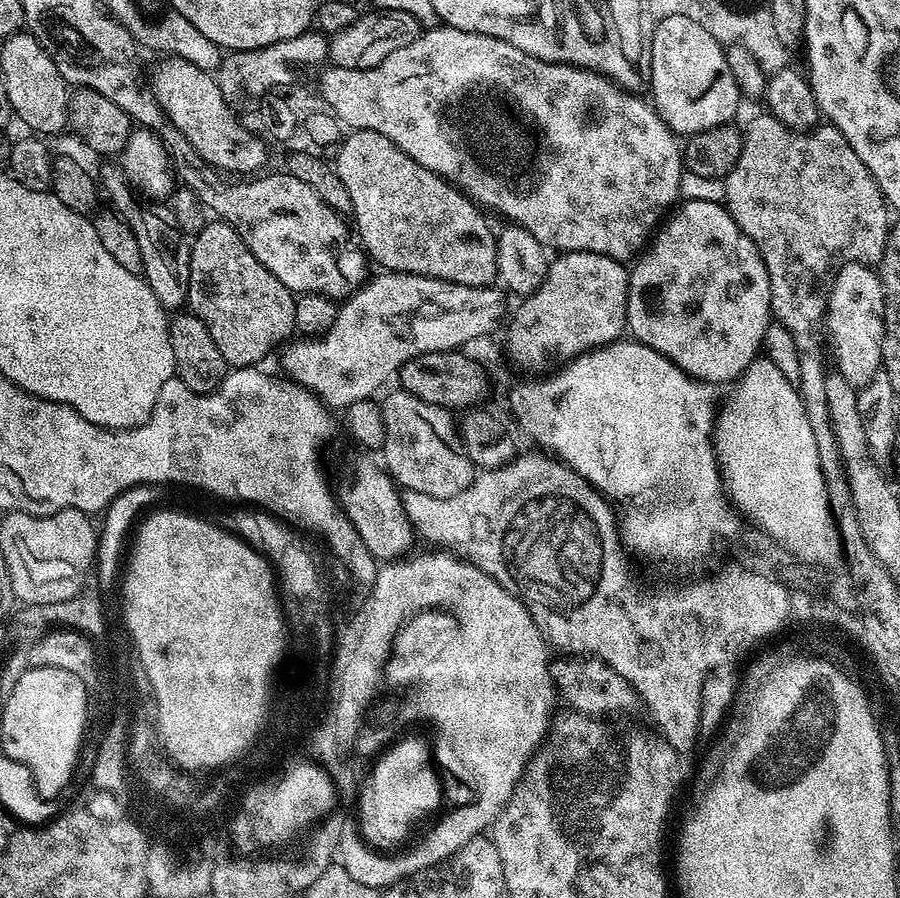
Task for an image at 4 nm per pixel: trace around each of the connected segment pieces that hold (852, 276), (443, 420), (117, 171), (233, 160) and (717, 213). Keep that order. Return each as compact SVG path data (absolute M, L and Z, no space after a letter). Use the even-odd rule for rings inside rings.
M847 264L836 273L828 295L826 336L836 347L839 371L852 384L863 386L880 368L884 337L884 291L879 275L869 265Z
M395 390L382 400L380 409L382 418L386 422L386 442L382 449L383 467L397 485L404 490L418 490L422 494L430 494L434 498L450 498L466 486L470 486L474 469L466 450L460 441L457 421L453 413L446 408L439 408L430 402L422 402L422 398L414 398L403 390Z
M108 162L101 172L98 172L98 184L102 189L106 200L109 200L111 211L115 212L125 224L130 226L130 230L134 230L134 238L138 238L138 250L142 250L142 262L144 263L143 277L147 280L150 290L154 290L154 298L158 298L158 302L165 310L180 310L185 307L188 298L188 283L190 282L190 270L180 270L180 266L170 266L166 256L160 254L156 236L152 232L152 222L150 218L134 204L134 202L142 202L145 197L130 183L128 176L124 173L121 165L116 162ZM142 222L144 222L144 230L146 236L142 236Z
M164 58L150 79L150 87L158 98L162 110L186 134L186 142L198 150L198 154L213 169L225 168L228 172L256 174L268 160L268 148L256 136L251 136L240 125L237 113L222 98L212 72L202 70L185 60Z
M685 199L659 225L658 231L651 237L650 243L639 253L638 259L631 265L628 277L627 331L633 332L631 335L637 341L645 344L646 347L652 347L658 354L664 355L670 362L680 367L686 375L696 380L704 381L713 386L720 386L720 384L728 386L739 380L742 373L750 366L750 362L761 355L764 335L772 319L772 291L770 290L770 278L766 274L766 266L762 262L752 239L740 229L738 222L734 222L734 218L723 203L715 204L714 202Z

